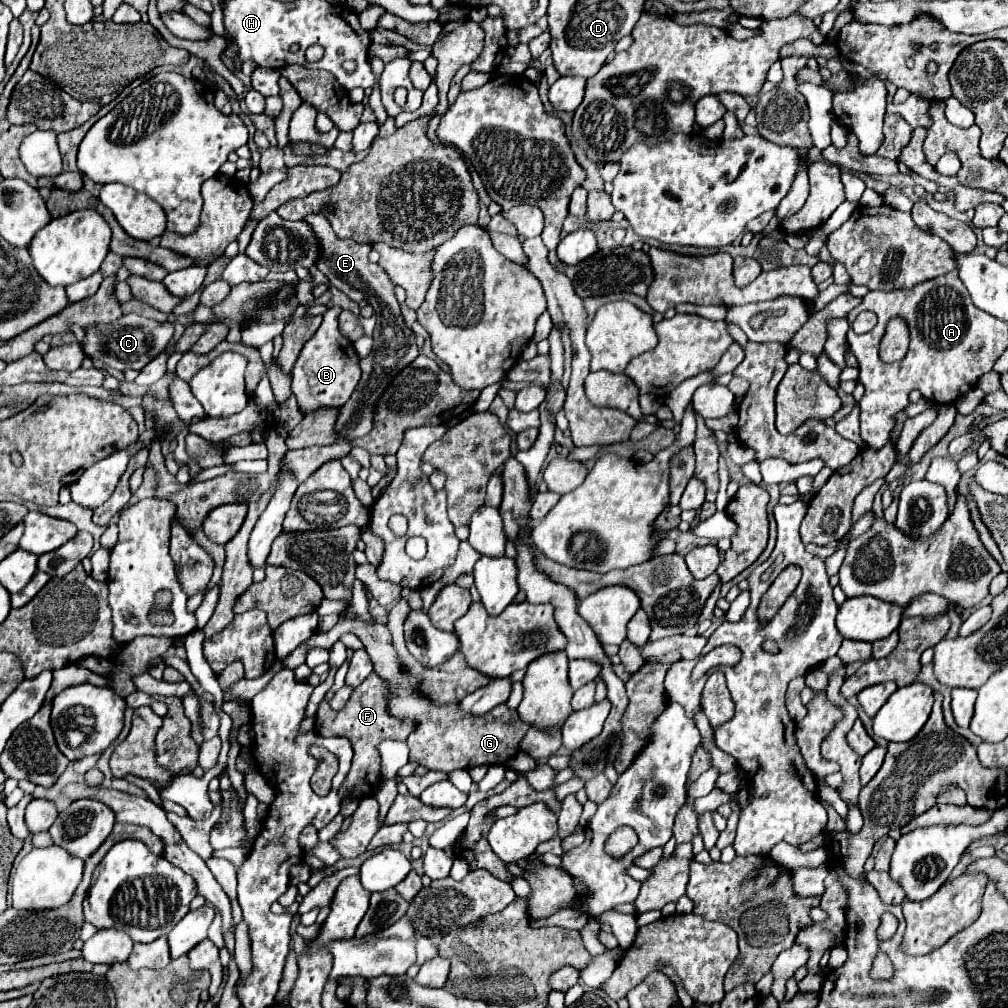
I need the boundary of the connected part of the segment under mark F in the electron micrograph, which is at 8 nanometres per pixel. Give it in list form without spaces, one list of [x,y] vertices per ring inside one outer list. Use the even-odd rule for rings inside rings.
[[[370,673],[350,695],[348,703],[344,709],[334,711],[326,701],[320,703],[318,713],[316,713],[316,733],[322,737],[348,737],[352,747],[354,747],[354,765],[346,777],[346,783],[342,783],[340,797],[344,799],[364,799],[370,797],[378,791],[382,777],[382,757],[378,751],[378,745],[386,739],[396,739],[396,741],[406,741],[410,735],[410,729],[416,727],[412,719],[400,719],[388,713],[388,701],[390,701],[390,689],[386,687],[388,683],[378,675]]]

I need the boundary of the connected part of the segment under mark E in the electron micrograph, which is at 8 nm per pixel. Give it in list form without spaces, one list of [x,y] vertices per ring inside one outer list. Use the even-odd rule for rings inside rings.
[[[310,215],[310,217],[306,217],[306,221],[310,221],[310,225],[314,225],[314,229],[318,229],[318,235],[322,237],[322,245],[326,245],[326,249],[322,251],[322,261],[318,261],[316,267],[328,277],[330,285],[338,287],[352,301],[360,301],[360,299],[396,301],[394,285],[388,279],[388,275],[384,273],[384,269],[378,263],[368,261],[368,253],[372,249],[370,245],[360,245],[360,243],[350,241],[350,239],[338,239],[334,235],[334,231],[330,229],[330,223],[322,215]]]

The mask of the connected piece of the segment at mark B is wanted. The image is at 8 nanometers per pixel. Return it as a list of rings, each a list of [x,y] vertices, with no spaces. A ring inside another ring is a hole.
[[[334,305],[324,313],[320,329],[302,347],[300,357],[292,369],[292,393],[298,399],[298,407],[304,413],[312,413],[320,407],[340,407],[354,393],[360,381],[360,357],[352,347],[352,341],[338,331],[338,315],[342,307]]]

